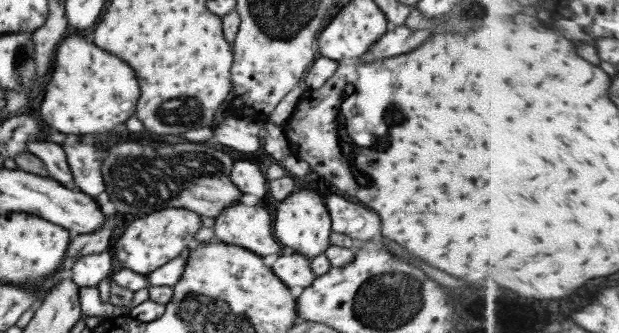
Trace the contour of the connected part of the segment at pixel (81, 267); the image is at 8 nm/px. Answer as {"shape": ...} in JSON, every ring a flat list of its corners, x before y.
{"shape":[[109,251,90,254,76,258,70,268,71,282,78,288,96,287,101,281,106,280,116,268,114,258]]}

